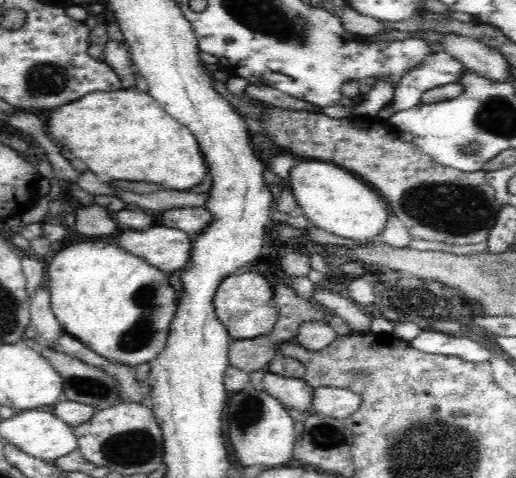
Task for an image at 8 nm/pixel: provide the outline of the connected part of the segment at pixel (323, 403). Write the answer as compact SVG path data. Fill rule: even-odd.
M316 387L312 397L312 408L316 414L322 414L337 420L356 413L360 409L362 398L352 390L335 387Z

